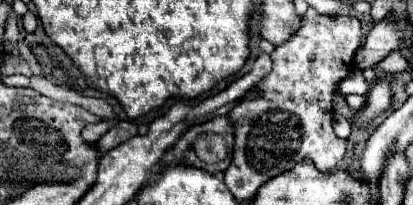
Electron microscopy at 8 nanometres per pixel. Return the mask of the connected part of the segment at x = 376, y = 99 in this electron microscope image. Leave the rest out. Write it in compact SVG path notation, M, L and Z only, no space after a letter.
M388 78L372 84L372 88L368 92L368 100L366 100L368 104L364 110L356 112L356 118L360 122L368 122L368 120L380 116L382 112L386 112L390 108L390 102L392 102L390 98L392 98L392 94L390 94L390 80Z

